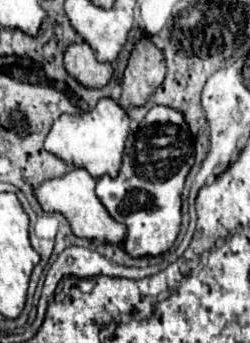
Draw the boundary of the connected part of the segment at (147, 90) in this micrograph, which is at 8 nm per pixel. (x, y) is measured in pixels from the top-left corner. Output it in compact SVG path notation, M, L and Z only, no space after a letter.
M141 38L125 68L125 76L121 82L123 94L119 98L121 108L143 106L153 96L153 92L161 86L165 78L165 58L163 52L151 42L151 38Z

